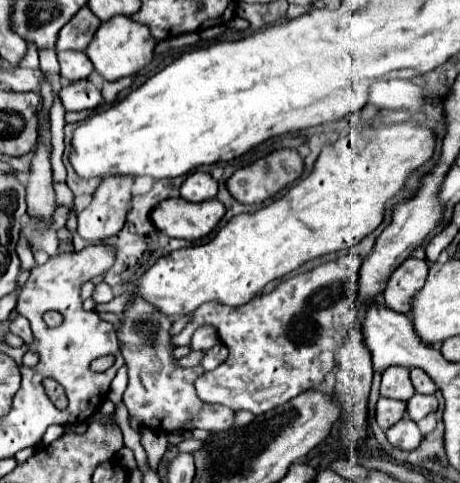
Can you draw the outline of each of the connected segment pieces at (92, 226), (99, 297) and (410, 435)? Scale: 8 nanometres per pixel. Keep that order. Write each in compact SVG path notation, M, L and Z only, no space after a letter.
M105 177L97 187L89 207L77 213L79 235L87 241L113 237L125 223L135 177Z
M105 281L97 283L97 285L95 285L95 291L93 291L93 295L91 295L91 299L93 299L95 303L109 303L113 297L115 297L115 295L113 295L113 289L111 289Z
M403 417L399 423L395 423L395 425L387 431L387 439L389 439L393 445L405 449L405 451L413 451L413 449L417 449L419 443L423 441L423 435L421 435L421 431L419 431L419 427L417 427L415 421L411 421L409 417Z

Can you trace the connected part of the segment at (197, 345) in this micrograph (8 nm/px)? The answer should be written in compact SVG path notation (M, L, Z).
M203 325L203 327L199 327L195 333L193 333L193 339L191 339L191 347L193 347L193 351L197 351L197 349L211 349L213 345L217 345L219 343L219 335L217 335L217 329L215 327L207 327L207 325Z

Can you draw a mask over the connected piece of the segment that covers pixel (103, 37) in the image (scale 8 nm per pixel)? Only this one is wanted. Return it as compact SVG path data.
M115 15L113 19L105 21L97 29L97 33L95 33L95 37L89 43L85 53L91 59L91 63L93 63L93 67L99 75L103 75L107 81L115 81L115 79L121 79L121 77L135 75L143 67L147 67L153 59L155 47L157 47L157 41L153 39L153 35L149 33L149 29L145 25L135 23L131 17Z

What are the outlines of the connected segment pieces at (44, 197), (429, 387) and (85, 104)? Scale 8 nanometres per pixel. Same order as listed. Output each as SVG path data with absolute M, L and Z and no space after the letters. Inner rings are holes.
M37 143L35 157L31 163L31 173L25 179L27 185L27 213L33 217L43 217L49 221L55 209L55 191L51 185L51 161L49 151Z
M411 369L411 381L413 381L417 393L435 393L437 391L437 385L423 369Z
M87 79L61 87L59 99L61 99L61 105L65 107L65 111L97 109L103 103L101 91Z

